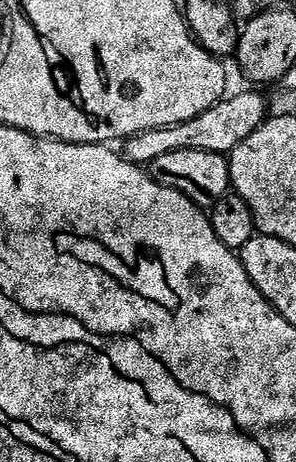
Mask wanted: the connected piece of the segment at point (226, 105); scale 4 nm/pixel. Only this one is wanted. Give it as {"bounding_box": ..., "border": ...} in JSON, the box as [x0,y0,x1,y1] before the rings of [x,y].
{"bounding_box":[125,90,269,168],"border":[[[251,90],[245,91],[244,94],[232,93],[224,97],[222,102],[201,112],[201,116],[185,124],[177,124],[169,128],[153,128],[149,132],[134,134],[133,137],[126,139],[125,157],[136,166],[147,168],[153,160],[157,160],[157,156],[169,156],[169,152],[200,150],[230,155],[231,151],[237,148],[237,144],[241,144],[241,140],[249,140],[249,136],[257,132],[257,128],[269,117],[266,100],[261,95],[254,94],[259,92]]]}

